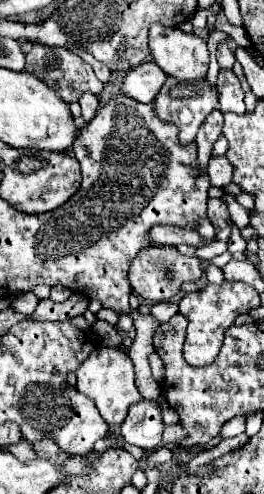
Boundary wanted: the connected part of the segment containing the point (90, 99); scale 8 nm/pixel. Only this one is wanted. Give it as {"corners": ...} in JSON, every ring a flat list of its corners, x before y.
{"corners":[[84,92,78,102,80,102,80,106,82,106,82,116,84,116,84,120,86,120,86,122,92,120,94,114,96,114,96,108,98,108,98,98,96,98,92,92]]}

